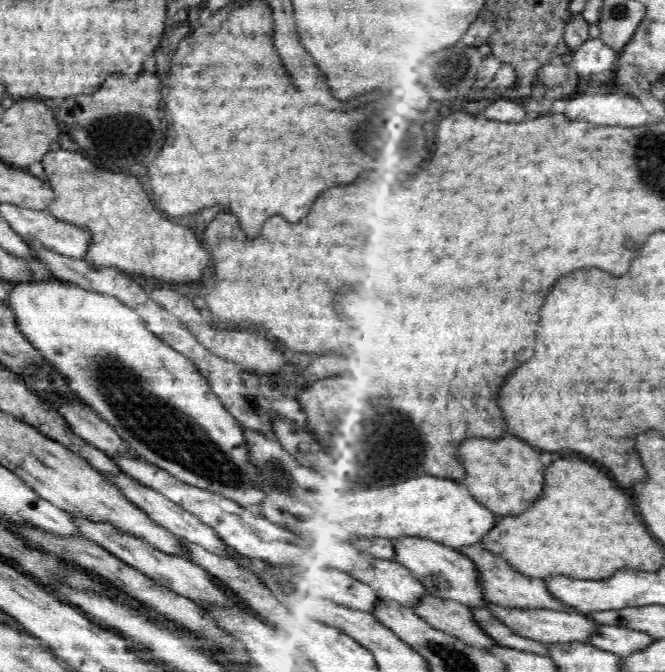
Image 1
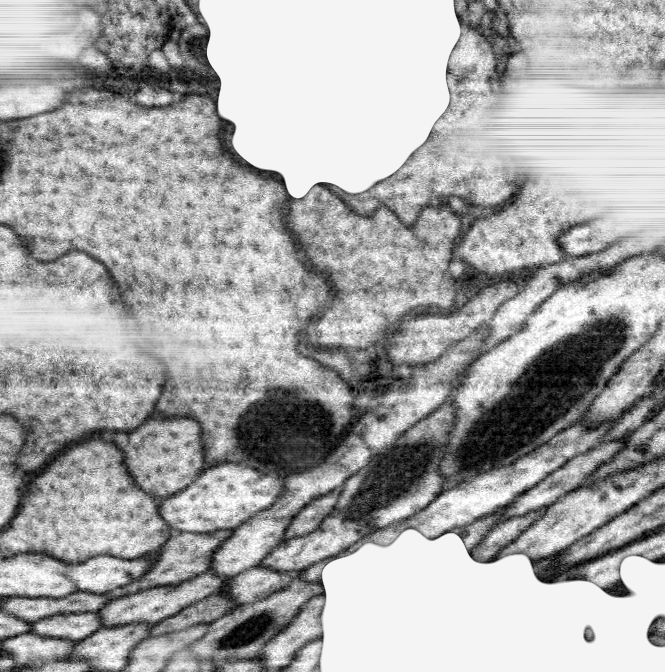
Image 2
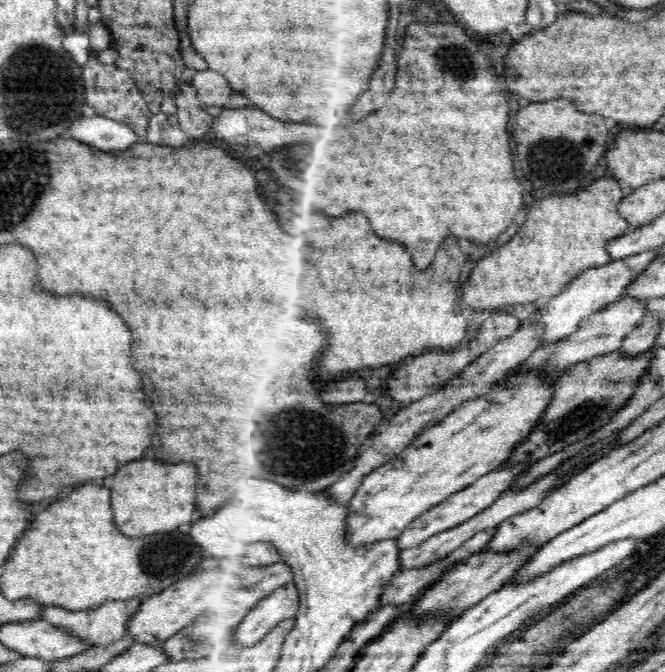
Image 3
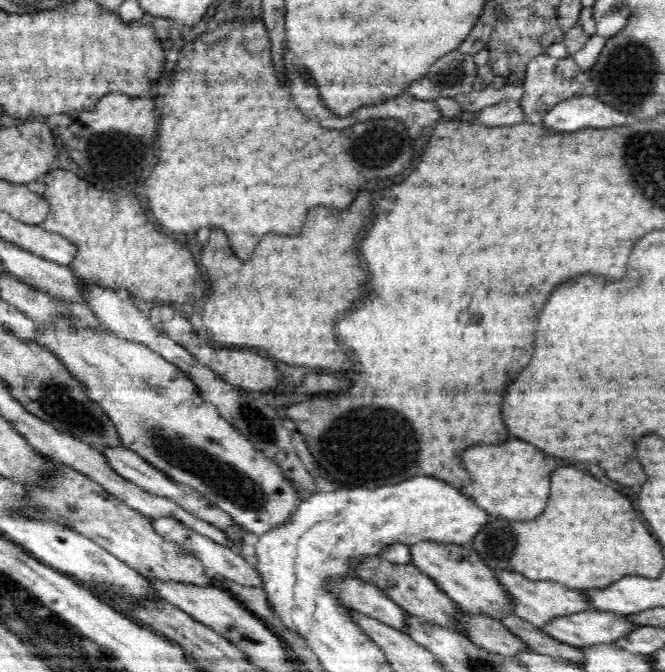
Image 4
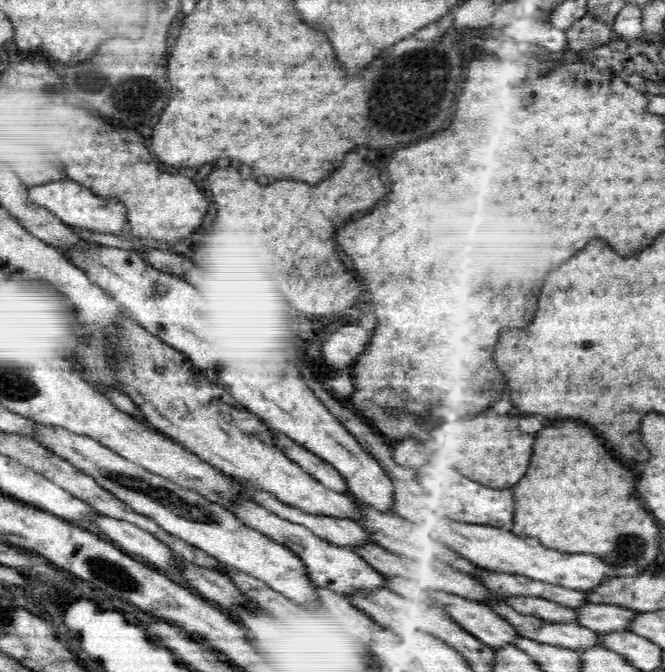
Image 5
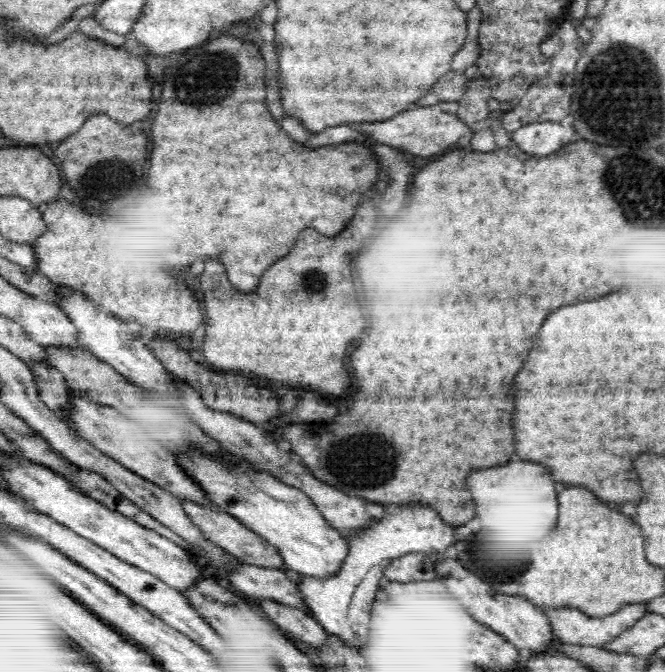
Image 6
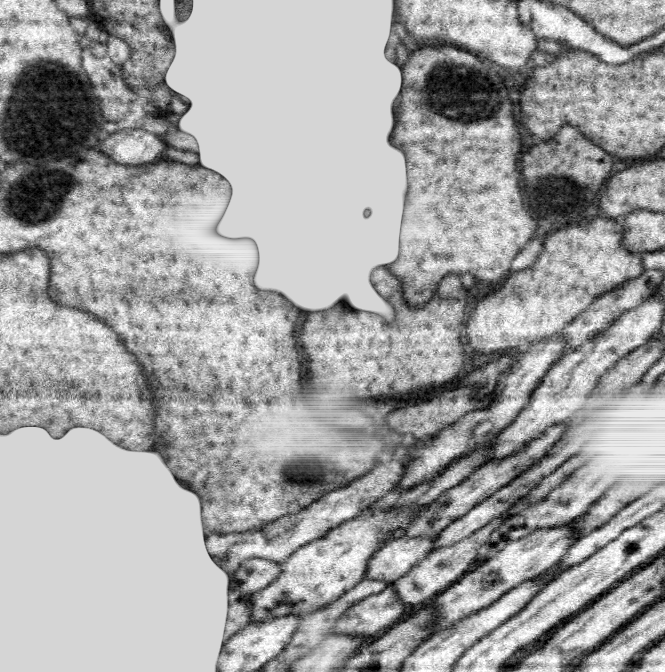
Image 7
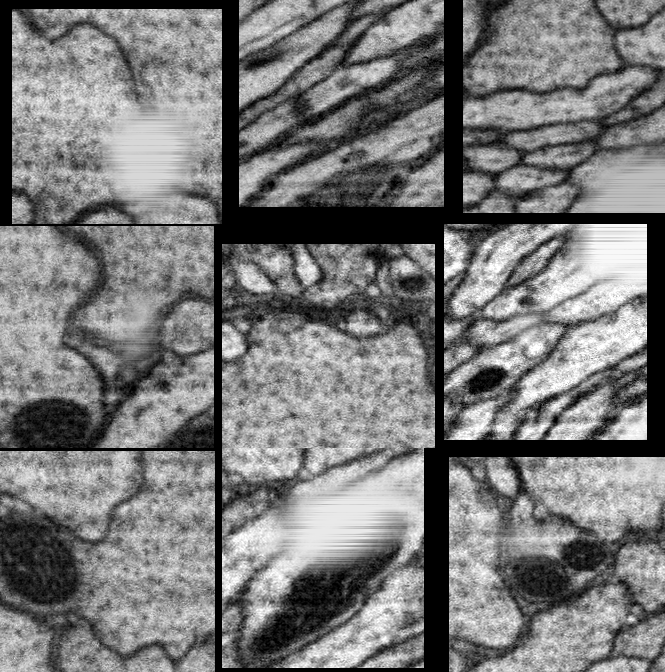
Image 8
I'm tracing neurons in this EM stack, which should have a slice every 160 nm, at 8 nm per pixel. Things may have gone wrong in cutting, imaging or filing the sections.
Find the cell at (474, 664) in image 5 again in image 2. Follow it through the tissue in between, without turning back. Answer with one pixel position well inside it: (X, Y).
(157, 652)

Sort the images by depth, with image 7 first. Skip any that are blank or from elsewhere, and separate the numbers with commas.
7, 6, 3, 4, 1, 2, 8, 5

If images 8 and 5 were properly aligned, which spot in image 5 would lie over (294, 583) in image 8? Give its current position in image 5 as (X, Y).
(130, 354)

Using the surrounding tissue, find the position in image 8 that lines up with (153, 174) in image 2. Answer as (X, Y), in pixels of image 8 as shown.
(366, 417)

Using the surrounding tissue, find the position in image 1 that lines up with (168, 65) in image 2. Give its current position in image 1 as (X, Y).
(494, 71)

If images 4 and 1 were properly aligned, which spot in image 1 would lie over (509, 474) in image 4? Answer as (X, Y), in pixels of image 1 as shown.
(507, 480)

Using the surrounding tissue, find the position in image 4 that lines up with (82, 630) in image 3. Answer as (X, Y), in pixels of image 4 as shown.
(581, 623)

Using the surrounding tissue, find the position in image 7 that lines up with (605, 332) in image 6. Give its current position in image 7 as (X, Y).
(59, 332)

